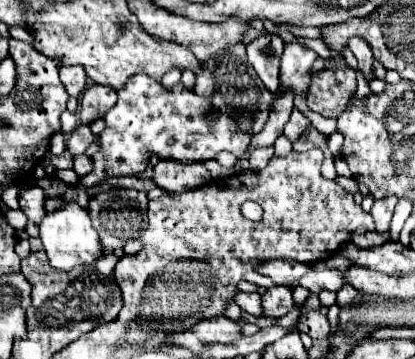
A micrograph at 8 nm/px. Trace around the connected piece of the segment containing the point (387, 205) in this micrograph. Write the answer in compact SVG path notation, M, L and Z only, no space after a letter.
M386 197L386 199L374 201L370 215L374 217L374 223L376 223L376 231L378 231L378 233L388 231L388 225L390 225L392 211L394 211L394 207L396 207L396 201L398 201L396 197Z

